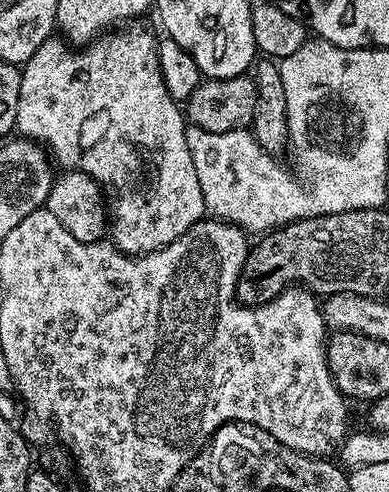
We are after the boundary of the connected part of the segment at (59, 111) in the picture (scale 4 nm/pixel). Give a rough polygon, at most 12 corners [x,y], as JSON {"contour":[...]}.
{"contour":[[141,23],[21,65],[17,131],[127,256],[207,215]]}

